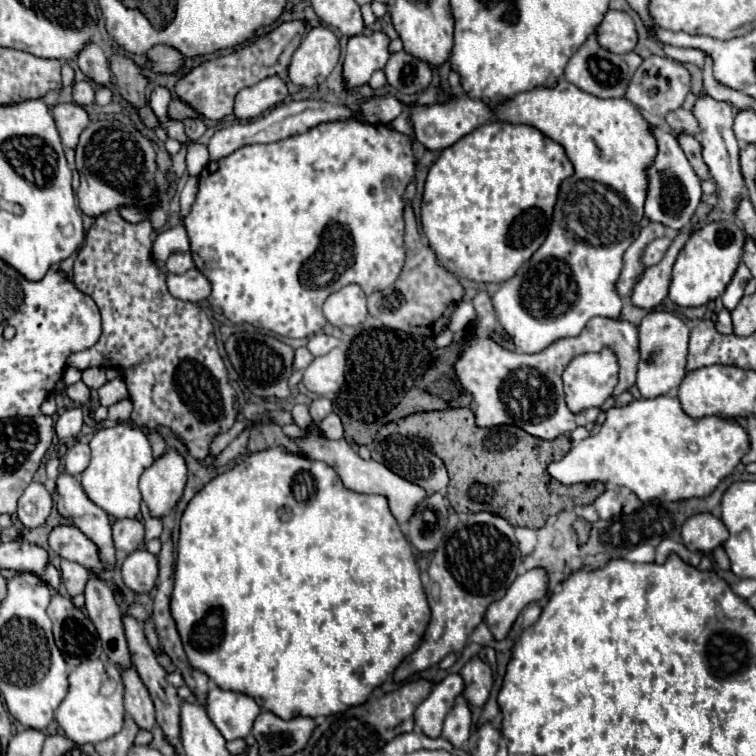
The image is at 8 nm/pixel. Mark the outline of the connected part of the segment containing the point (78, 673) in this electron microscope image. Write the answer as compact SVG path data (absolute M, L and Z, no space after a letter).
M86 660L84 664L76 666L70 676L70 688L66 698L62 700L62 704L56 710L56 722L58 726L64 730L64 734L74 740L76 744L98 744L102 740L112 738L116 732L120 732L122 722L124 722L124 704L122 704L122 696L124 696L124 684L118 680L116 682L116 690L112 694L102 694L102 686L110 680L106 666L102 660Z

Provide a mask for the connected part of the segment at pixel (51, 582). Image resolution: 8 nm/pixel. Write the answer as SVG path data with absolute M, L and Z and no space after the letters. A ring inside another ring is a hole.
M52 564L46 568L46 572L44 572L42 580L44 580L50 588L54 588L54 590L58 590L58 588L60 588L60 572L58 572Z

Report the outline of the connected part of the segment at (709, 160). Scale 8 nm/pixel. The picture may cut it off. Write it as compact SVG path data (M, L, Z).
M710 96L698 98L696 106L694 106L694 116L702 128L700 134L700 142L702 142L702 156L704 162L708 164L714 182L718 186L718 198L720 198L720 208L732 214L732 208L736 208L736 200L740 200L742 192L740 192L740 174L739 164L739 145L733 132L734 114L732 114L732 106L726 102L716 102Z

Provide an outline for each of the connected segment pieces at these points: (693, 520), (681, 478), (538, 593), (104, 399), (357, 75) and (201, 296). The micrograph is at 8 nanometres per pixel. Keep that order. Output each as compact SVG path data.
M708 512L694 514L682 524L682 544L688 550L698 550L702 554L710 554L716 546L720 546L728 538L728 528L724 522Z
M658 396L658 398L640 398L640 400L632 400L632 402L626 404L626 406L612 406L612 408L606 412L606 420L604 420L602 426L600 426L600 432L594 434L594 436L588 436L588 438L580 440L578 444L574 444L574 446L570 448L570 452L568 452L562 460L552 462L552 464L548 466L548 474L550 474L554 480L558 480L560 484L612 482L612 484L616 484L616 486L626 486L626 488L630 488L630 490L632 490L640 500L644 500L644 502L656 500L656 498L658 498L658 500L676 502L676 500L694 498L694 496L696 496L696 498L708 496L708 494L720 484L720 480L722 480L724 476L728 476L728 474L736 468L736 464L740 462L740 458L742 458L746 452L748 452L748 434L746 434L746 430L744 430L742 426L738 426L734 420L724 420L724 418L716 418L716 416L708 416L708 418L698 418L698 420L694 420L694 418L690 418L690 416L682 410L678 398L674 398L674 396Z
M542 568L528 570L512 582L512 586L506 590L504 598L500 598L488 606L484 622L490 628L494 640L506 638L506 634L510 632L520 610L526 604L536 602L546 596L546 586L548 586L548 576Z
M114 378L114 380L106 382L106 384L98 390L98 394L100 394L100 404L102 404L102 406L112 406L112 404L116 404L118 400L128 398L128 390L126 390L126 384L124 384L122 378Z
M374 32L372 36L358 34L348 40L342 70L346 90L356 90L368 84L372 72L384 68L390 58L388 44L390 38L384 32Z
M188 270L182 276L168 274L168 290L172 296L188 302L200 302L206 300L212 292L212 286L208 284L208 278L202 276L198 270Z

